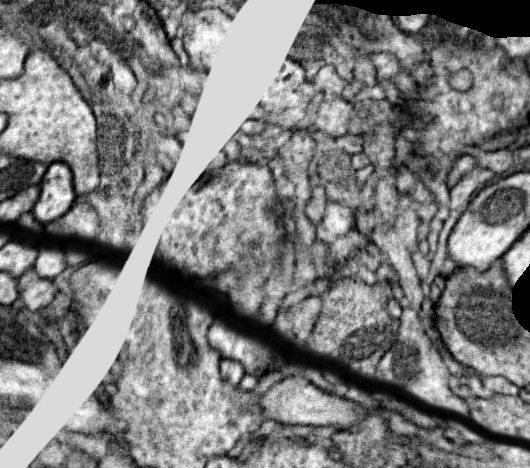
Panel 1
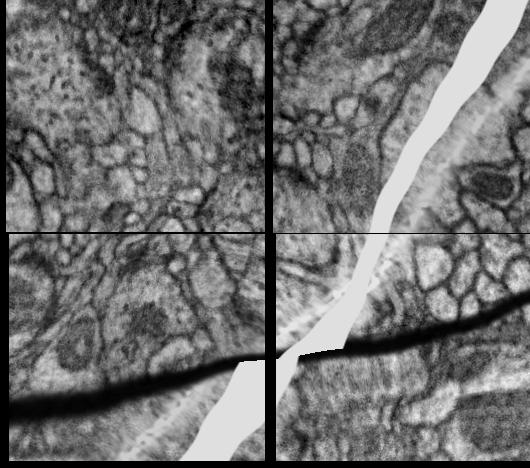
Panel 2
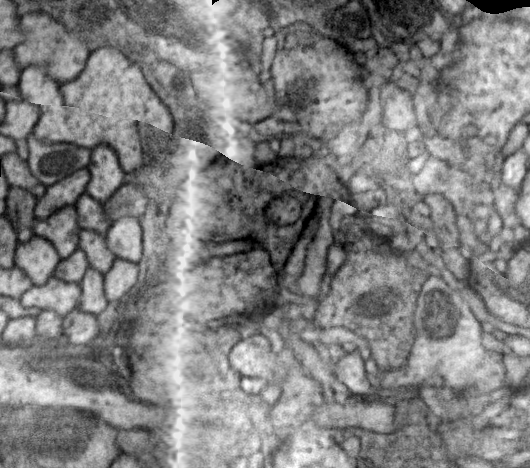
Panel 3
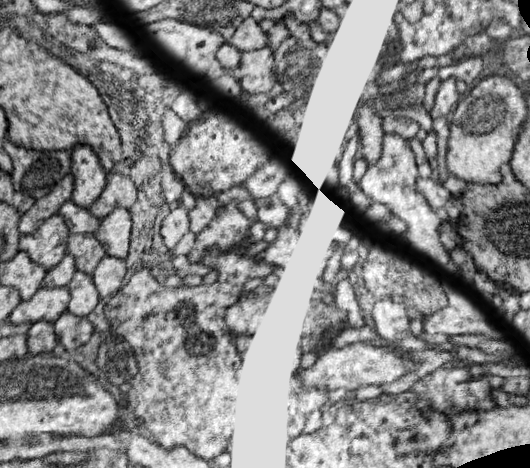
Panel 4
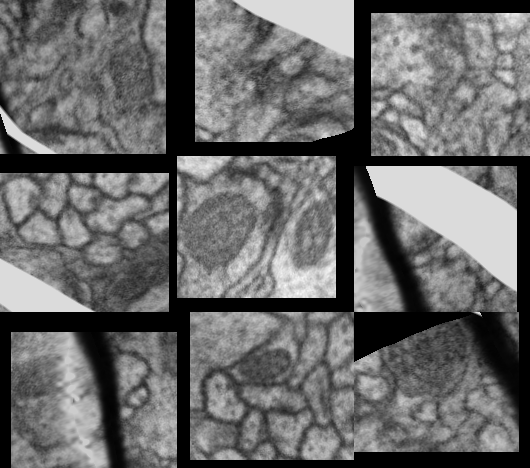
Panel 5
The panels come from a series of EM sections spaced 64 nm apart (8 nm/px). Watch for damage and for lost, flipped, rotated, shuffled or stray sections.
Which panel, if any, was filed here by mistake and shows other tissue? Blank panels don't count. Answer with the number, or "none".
none

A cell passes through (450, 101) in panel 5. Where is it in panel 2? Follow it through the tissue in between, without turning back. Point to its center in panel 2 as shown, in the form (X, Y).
(123, 146)

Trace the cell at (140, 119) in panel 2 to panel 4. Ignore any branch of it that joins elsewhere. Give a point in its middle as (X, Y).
(256, 67)

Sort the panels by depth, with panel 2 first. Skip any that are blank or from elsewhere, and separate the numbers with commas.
2, 3, 5, 1, 4

